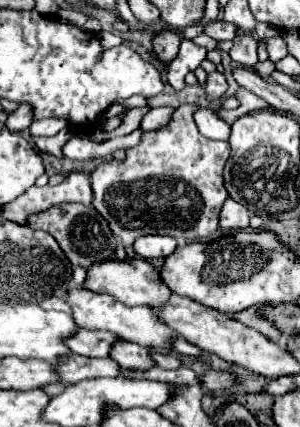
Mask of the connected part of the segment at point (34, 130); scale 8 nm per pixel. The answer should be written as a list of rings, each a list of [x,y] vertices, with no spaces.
[[[44,118],[44,120],[34,120],[30,124],[30,136],[40,138],[40,136],[56,136],[56,128],[64,128],[66,122],[58,120],[58,118]]]

